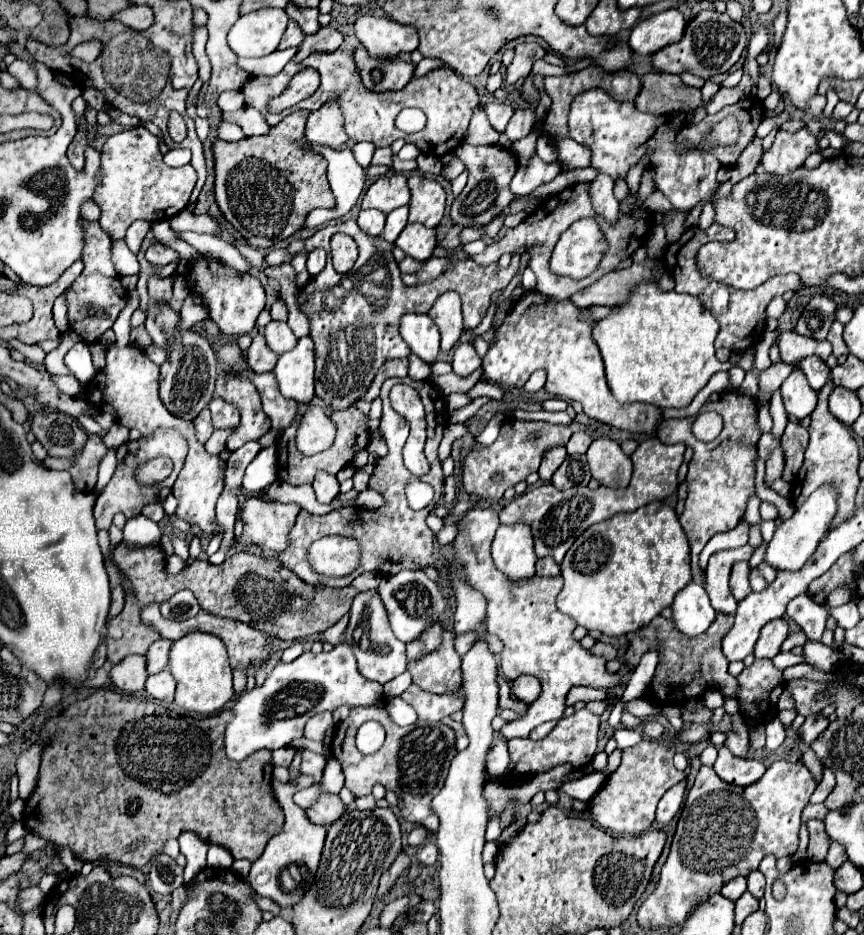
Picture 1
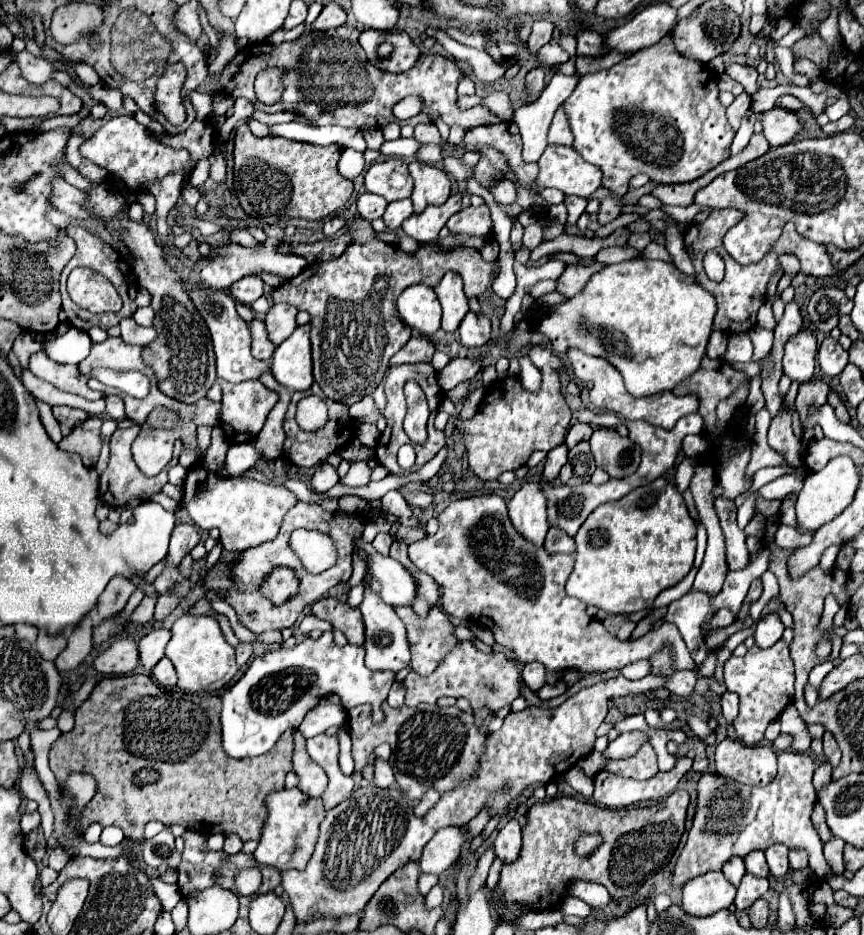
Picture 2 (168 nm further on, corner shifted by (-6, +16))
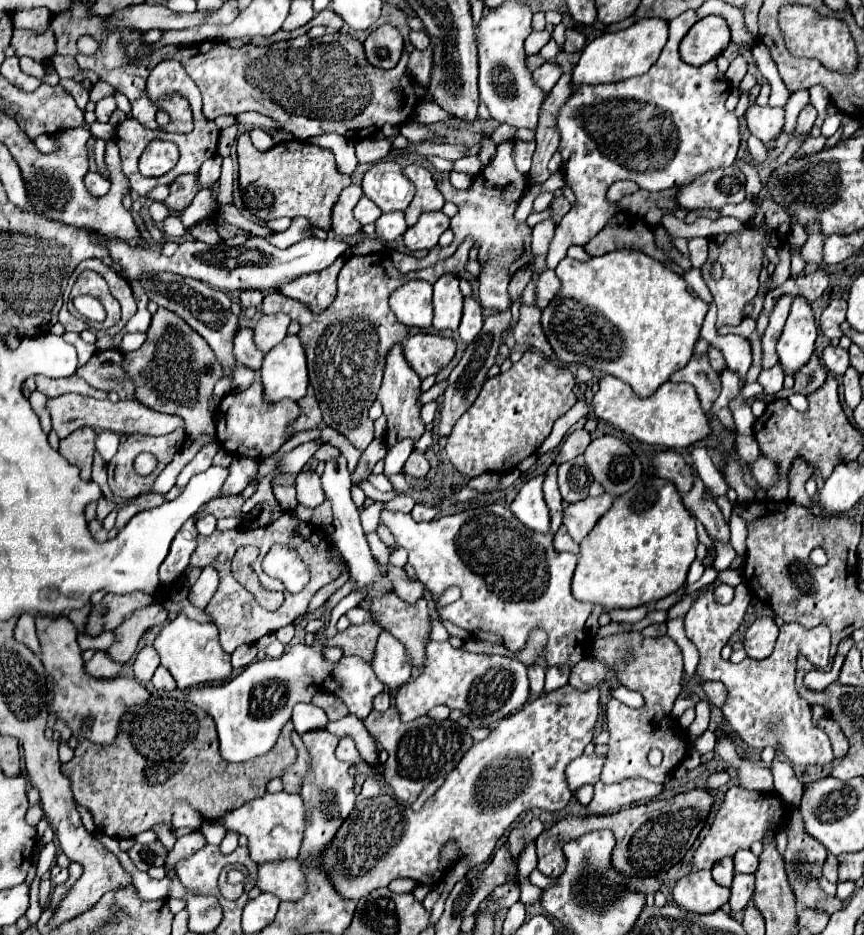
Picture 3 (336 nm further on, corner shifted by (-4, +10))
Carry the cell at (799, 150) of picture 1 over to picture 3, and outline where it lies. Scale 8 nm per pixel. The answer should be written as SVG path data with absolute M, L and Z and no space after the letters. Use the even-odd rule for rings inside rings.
M754 104L748 110L748 130L750 134L758 136L764 144L778 138L782 128L784 128L784 108L770 108L770 106Z

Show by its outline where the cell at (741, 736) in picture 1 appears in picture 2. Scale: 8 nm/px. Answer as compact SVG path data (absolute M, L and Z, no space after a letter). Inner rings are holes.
M724 692L720 696L720 704L722 704L722 714L726 718L726 722L734 722L736 714L738 714L738 696L732 692Z

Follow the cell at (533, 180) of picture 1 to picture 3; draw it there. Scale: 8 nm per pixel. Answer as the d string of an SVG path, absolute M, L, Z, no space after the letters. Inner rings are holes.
M642 18L626 30L608 32L594 38L584 50L574 66L570 90L578 90L584 84L604 84L604 82L618 82L622 78L640 76L650 70L650 66L658 60L660 50L668 40L668 22L662 18Z

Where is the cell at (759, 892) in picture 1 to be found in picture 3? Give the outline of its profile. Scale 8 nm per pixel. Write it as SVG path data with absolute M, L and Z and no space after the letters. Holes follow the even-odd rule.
M738 850L738 854L734 854L734 870L738 874L756 874L758 864L758 856L754 856L750 850Z

